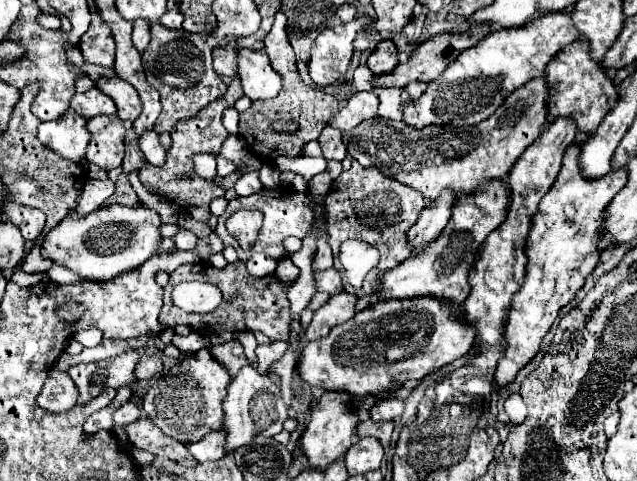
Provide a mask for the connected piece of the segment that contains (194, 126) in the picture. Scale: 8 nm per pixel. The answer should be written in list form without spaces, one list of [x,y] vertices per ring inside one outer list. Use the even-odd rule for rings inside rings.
[[[238,76],[232,80],[232,84],[228,86],[228,92],[210,102],[206,108],[202,108],[194,118],[188,118],[188,120],[182,120],[178,122],[176,126],[176,132],[172,132],[172,144],[168,148],[168,158],[166,158],[166,164],[164,166],[150,166],[146,164],[142,170],[140,170],[140,182],[144,184],[144,188],[150,192],[150,194],[156,194],[164,200],[170,200],[170,202],[176,202],[180,212],[184,214],[190,214],[194,220],[200,220],[200,222],[206,222],[210,218],[210,210],[208,210],[208,204],[218,198],[218,196],[224,196],[224,190],[204,178],[200,178],[196,172],[194,172],[194,164],[192,164],[192,158],[194,154],[218,154],[224,140],[228,138],[228,132],[226,128],[222,126],[222,112],[230,106],[234,106],[234,102],[244,96],[242,92],[242,86],[240,86],[240,80]]]

